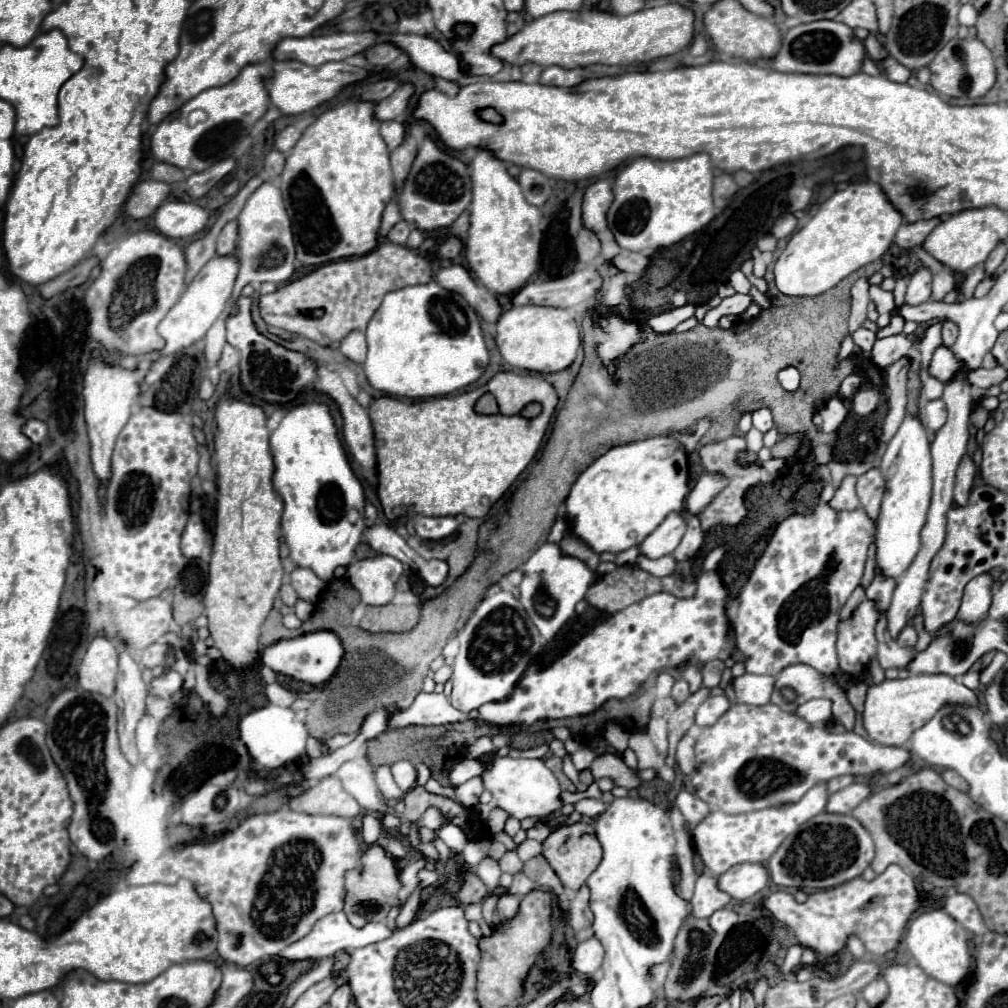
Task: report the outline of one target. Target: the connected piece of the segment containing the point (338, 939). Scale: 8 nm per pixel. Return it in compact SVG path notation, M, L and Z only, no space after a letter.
M339 911L339 913L331 913L331 915L323 917L323 919L313 927L313 931L311 931L307 937L303 937L303 939L299 939L297 943L293 943L293 945L289 945L287 949L283 949L279 957L287 959L287 961L323 959L323 957L333 955L333 953L339 951L339 949L359 949L359 947L365 947L365 945L369 945L369 943L383 941L383 939L387 939L389 935L391 935L391 931L387 929L385 923L367 923L363 929L357 929L357 927L353 927L353 925L347 921L345 913Z

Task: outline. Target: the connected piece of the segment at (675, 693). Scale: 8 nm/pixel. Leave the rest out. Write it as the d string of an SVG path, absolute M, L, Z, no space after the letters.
M679 679L679 681L673 685L671 697L675 699L675 703L679 703L679 705L681 705L689 695L691 695L691 691L689 691L689 683L687 683L687 681L683 681L683 679Z

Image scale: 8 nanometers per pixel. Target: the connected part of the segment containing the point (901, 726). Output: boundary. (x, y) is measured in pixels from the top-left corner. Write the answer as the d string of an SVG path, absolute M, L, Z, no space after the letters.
M909 675L905 679L885 679L881 683L871 683L871 677L865 677L867 697L863 709L863 725L867 735L881 745L903 745L915 729L923 727L943 705L977 705L977 697L961 681L947 675Z

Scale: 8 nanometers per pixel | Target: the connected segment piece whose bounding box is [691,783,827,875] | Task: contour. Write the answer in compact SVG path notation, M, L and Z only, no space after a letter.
M819 783L813 789L809 789L801 797L801 801L791 805L769 807L743 815L713 811L709 813L707 819L703 819L697 827L691 829L691 837L695 849L699 851L705 863L705 869L709 869L713 875L723 875L727 869L731 869L737 863L767 863L775 853L775 849L783 843L783 839L791 835L805 821L819 815L825 809L825 805L827 805L827 789L825 783Z

